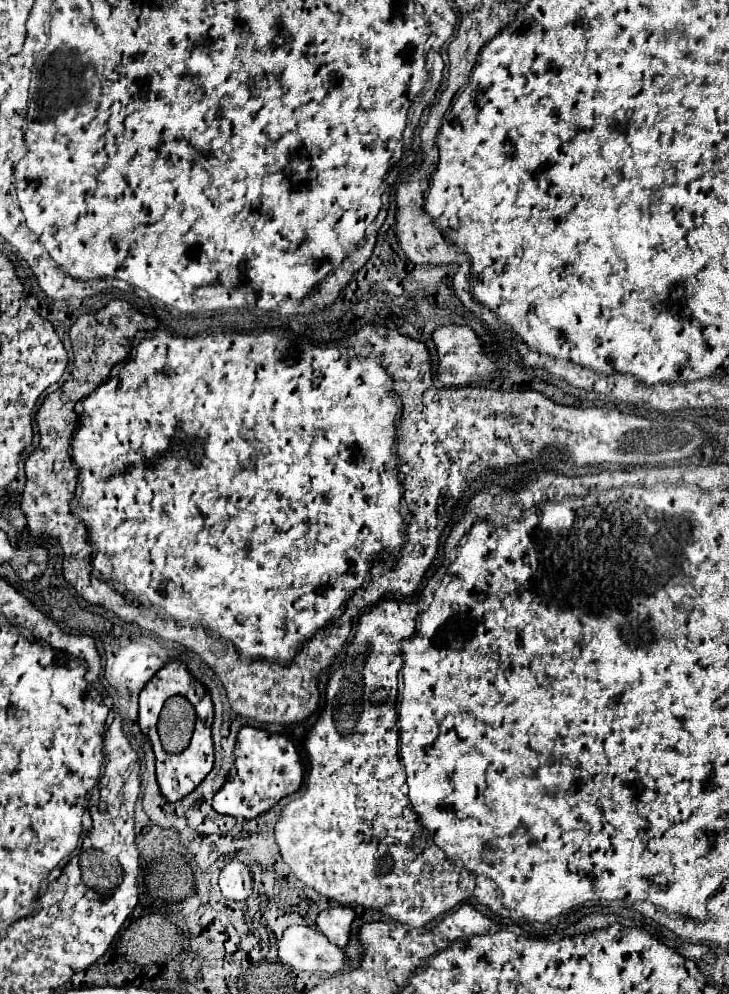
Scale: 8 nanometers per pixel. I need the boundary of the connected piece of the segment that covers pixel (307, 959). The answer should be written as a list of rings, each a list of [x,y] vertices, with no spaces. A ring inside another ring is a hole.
[[[289,927],[279,941],[279,959],[293,969],[329,975],[343,971],[347,963],[345,953],[311,927]]]

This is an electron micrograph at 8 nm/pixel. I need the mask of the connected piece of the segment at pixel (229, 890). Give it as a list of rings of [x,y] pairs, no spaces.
[[[231,861],[221,871],[219,887],[221,887],[221,891],[223,891],[223,895],[227,899],[245,901],[251,895],[251,887],[253,887],[253,879],[251,879],[249,867],[245,863]]]

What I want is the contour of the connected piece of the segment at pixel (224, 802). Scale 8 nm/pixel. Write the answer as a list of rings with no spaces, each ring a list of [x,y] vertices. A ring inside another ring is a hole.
[[[241,727],[235,743],[235,763],[225,785],[213,797],[213,809],[225,815],[253,819],[271,809],[285,795],[295,793],[303,781],[303,765],[295,745],[279,733],[267,733],[255,727]]]

